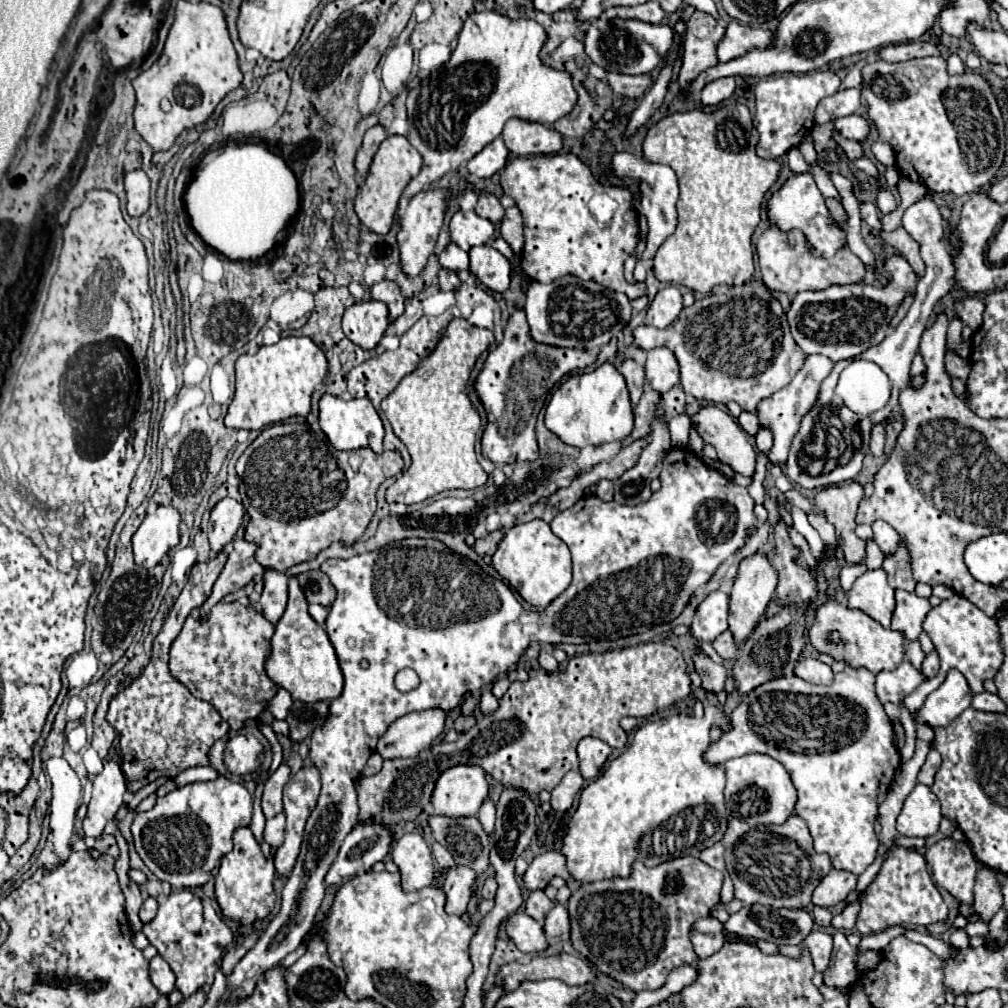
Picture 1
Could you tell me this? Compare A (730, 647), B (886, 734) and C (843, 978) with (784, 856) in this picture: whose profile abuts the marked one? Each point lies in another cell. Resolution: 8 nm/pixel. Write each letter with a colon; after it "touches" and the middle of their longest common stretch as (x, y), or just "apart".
A: apart
B: touches (812, 839)
C: apart

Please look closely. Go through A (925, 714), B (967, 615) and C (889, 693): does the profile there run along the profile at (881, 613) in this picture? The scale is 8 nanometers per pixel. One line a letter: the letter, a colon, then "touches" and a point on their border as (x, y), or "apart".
A: apart
B: apart
C: apart

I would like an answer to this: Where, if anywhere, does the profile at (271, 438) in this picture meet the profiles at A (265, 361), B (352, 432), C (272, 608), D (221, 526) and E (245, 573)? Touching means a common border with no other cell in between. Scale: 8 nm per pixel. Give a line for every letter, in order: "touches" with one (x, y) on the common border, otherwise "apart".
A: touches (275, 423)
B: touches (347, 451)
C: touches (275, 570)
D: touches (243, 507)
E: touches (256, 552)

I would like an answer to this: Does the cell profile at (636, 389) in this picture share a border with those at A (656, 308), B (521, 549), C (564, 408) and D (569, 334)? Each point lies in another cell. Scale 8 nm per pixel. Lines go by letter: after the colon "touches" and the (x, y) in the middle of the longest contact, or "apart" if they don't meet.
A: apart
B: apart
C: touches (626, 386)
D: apart

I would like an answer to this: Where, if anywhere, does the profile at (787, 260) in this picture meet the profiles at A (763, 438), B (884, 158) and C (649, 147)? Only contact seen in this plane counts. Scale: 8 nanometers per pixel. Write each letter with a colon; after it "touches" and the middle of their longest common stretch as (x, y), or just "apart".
A: apart
B: apart
C: touches (754, 250)

